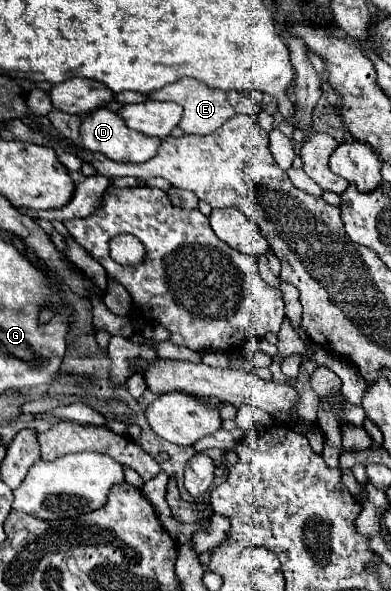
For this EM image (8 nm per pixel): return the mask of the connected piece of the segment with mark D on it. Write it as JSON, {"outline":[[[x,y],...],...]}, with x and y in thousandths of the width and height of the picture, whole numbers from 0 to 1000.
{"outline":[[[256,181],[225,195],[210,198],[205,212],[205,245],[220,249],[235,259],[261,259],[286,272],[317,272],[317,276],[363,276],[399,262],[404,255],[404,232],[363,232],[363,225],[343,225],[343,218],[322,218],[312,198],[271,181]]]}

